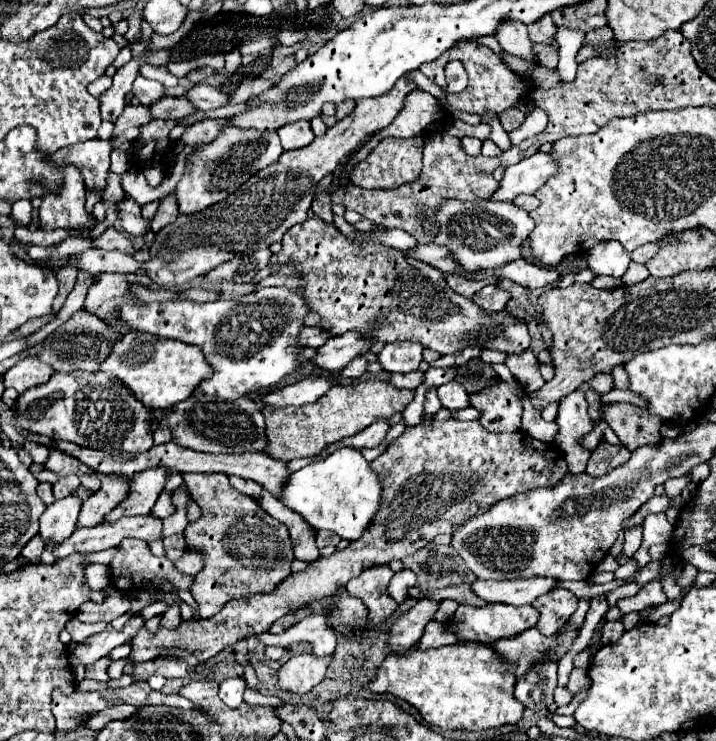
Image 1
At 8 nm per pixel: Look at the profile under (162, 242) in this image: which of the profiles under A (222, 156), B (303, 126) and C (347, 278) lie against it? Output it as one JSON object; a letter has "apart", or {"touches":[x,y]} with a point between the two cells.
{"A":{"touches":[235,190]},"B":{"touches":[300,147]},"C":{"touches":[291,227]}}

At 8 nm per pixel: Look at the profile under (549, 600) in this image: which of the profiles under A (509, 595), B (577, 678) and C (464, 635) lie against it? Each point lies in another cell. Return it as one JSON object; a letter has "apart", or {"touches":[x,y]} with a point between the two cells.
{"A":{"touches":[541,595]},"B":"apart","C":{"touches":[538,612]}}

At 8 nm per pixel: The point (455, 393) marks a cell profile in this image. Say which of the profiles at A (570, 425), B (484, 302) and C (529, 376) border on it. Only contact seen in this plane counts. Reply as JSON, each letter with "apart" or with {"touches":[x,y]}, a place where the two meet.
{"A":"apart","B":"apart","C":"apart"}

